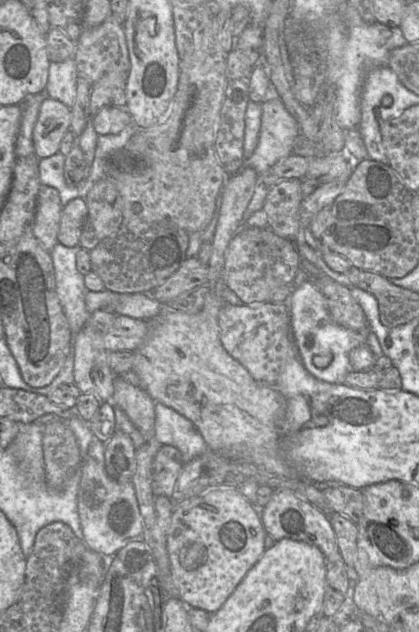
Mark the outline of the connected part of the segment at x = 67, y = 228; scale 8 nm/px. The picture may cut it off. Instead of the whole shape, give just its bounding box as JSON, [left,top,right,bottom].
[58,198,87,247]

